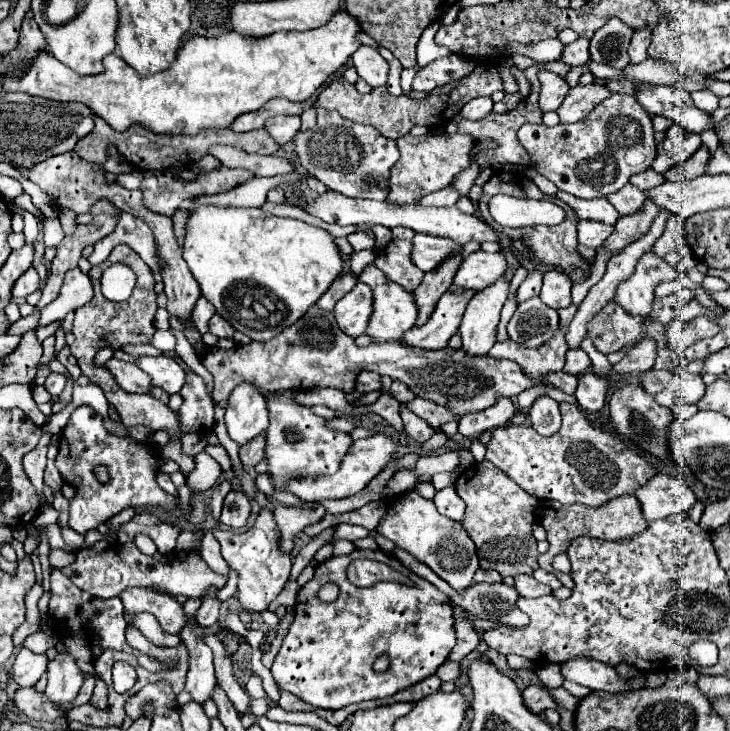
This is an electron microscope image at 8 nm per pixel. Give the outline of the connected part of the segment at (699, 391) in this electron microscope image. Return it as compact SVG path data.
M679 372L673 376L671 386L673 386L673 392L677 394L677 398L681 398L687 404L697 404L699 398L703 398L703 394L705 394L705 384L699 374Z

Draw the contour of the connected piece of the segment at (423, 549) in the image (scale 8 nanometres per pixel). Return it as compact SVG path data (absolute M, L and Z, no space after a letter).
M417 492L413 494L399 494L391 500L385 520L379 524L377 532L399 548L413 554L419 562L427 564L439 578L443 578L451 588L465 590L473 584L473 574L479 568L475 544L469 534L463 530L459 522L453 522L441 516L431 500L421 498Z

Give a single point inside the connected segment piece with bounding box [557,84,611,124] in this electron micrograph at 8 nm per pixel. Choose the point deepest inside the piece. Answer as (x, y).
(580, 101)

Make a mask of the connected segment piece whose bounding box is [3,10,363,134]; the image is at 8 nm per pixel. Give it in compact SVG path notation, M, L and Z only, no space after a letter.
M341 10L333 16L333 20L321 28L307 30L307 32L277 32L265 38L251 38L241 36L239 32L227 32L217 38L191 38L181 46L175 56L175 62L157 74L141 76L123 58L115 52L109 54L103 64L105 72L95 76L81 76L75 74L71 68L63 66L51 54L39 54L29 70L15 72L13 68L3 80L3 88L9 92L29 92L31 96L43 96L49 100L59 102L83 102L91 108L97 116L105 118L115 130L129 130L131 126L139 124L147 130L157 134L171 132L171 134L197 134L201 128L229 128L233 120L245 112L257 112L265 102L273 98L287 98L293 102L303 102L313 96L313 92L329 80L333 72L347 64L349 56L361 46L357 34L361 32L361 22L351 16L347 10Z

